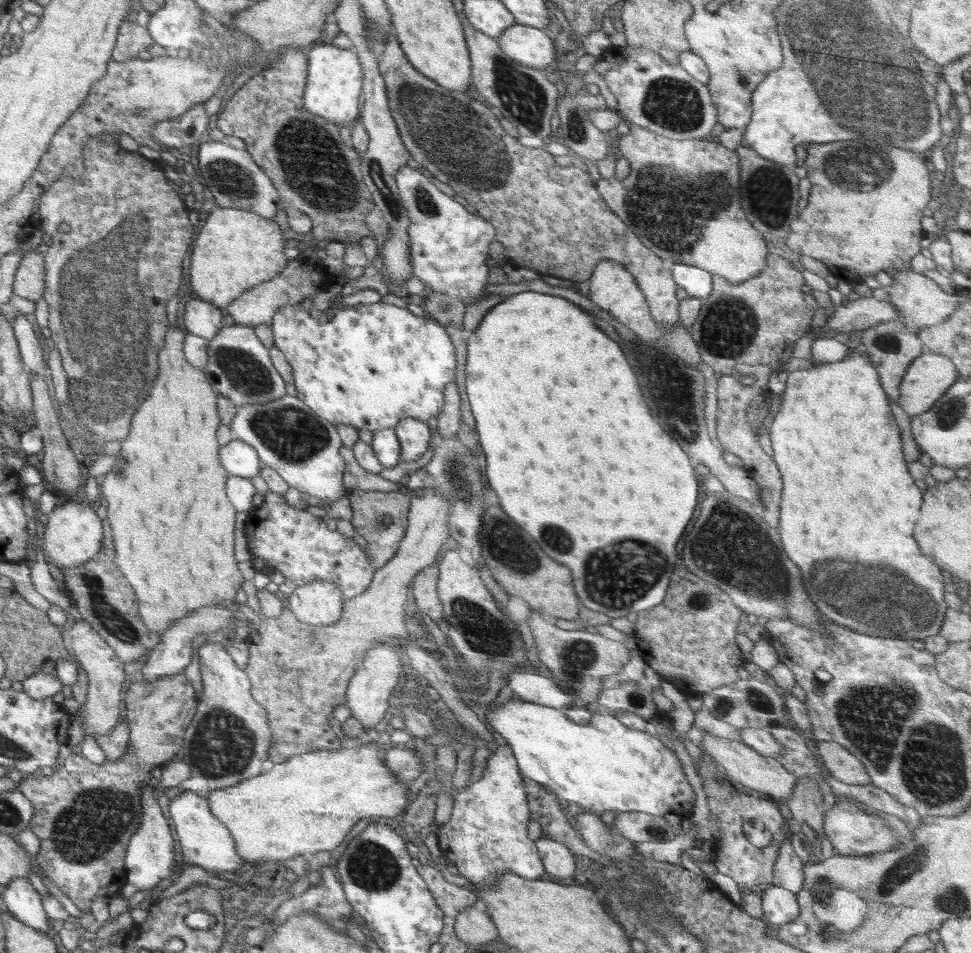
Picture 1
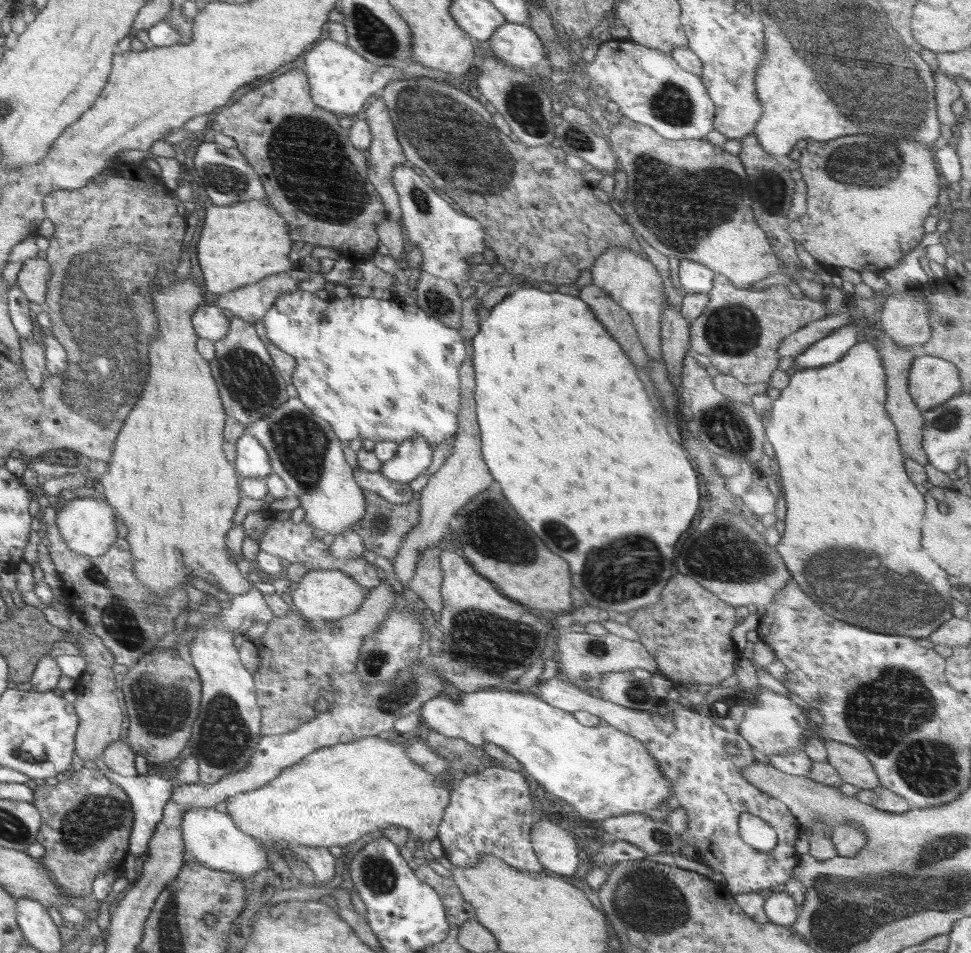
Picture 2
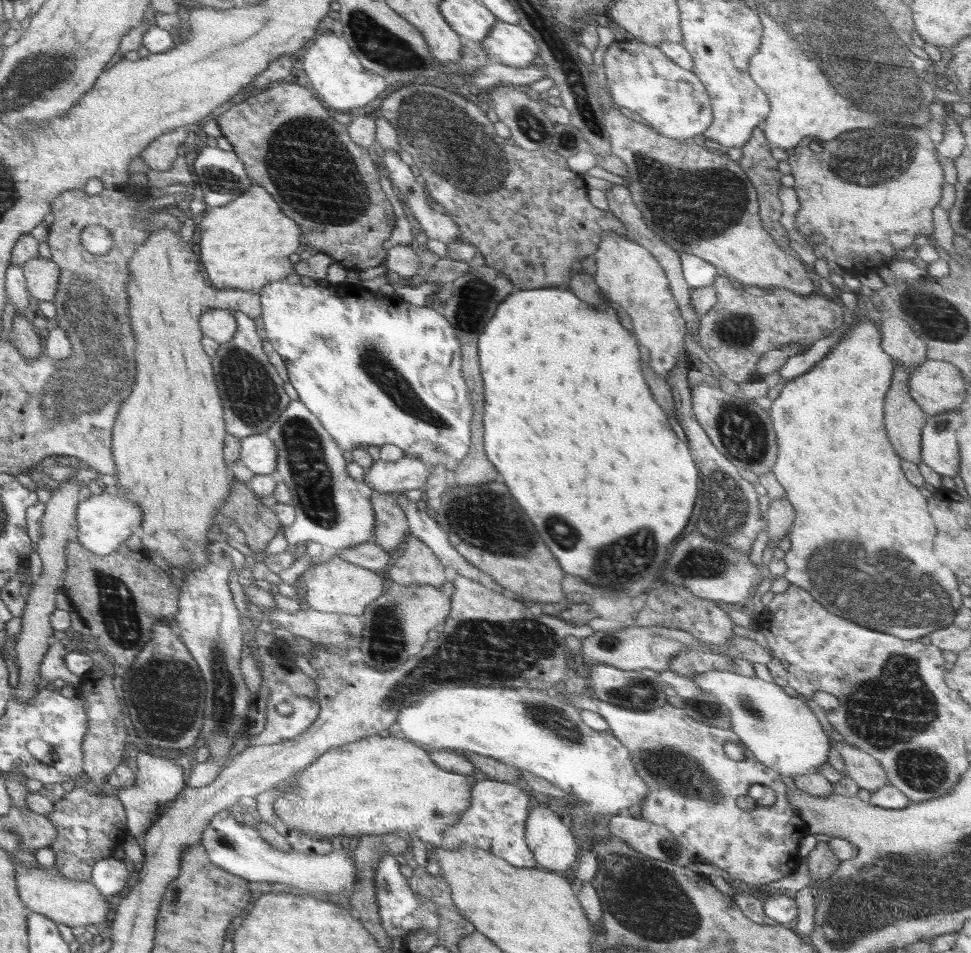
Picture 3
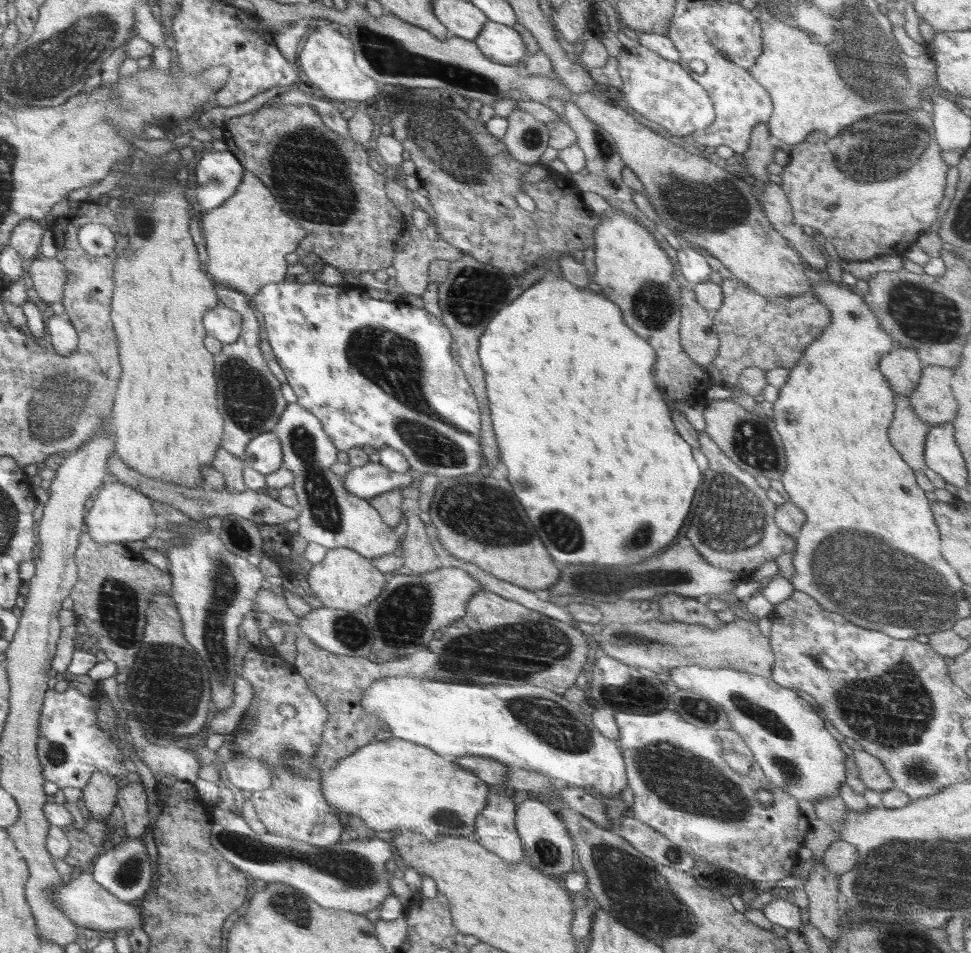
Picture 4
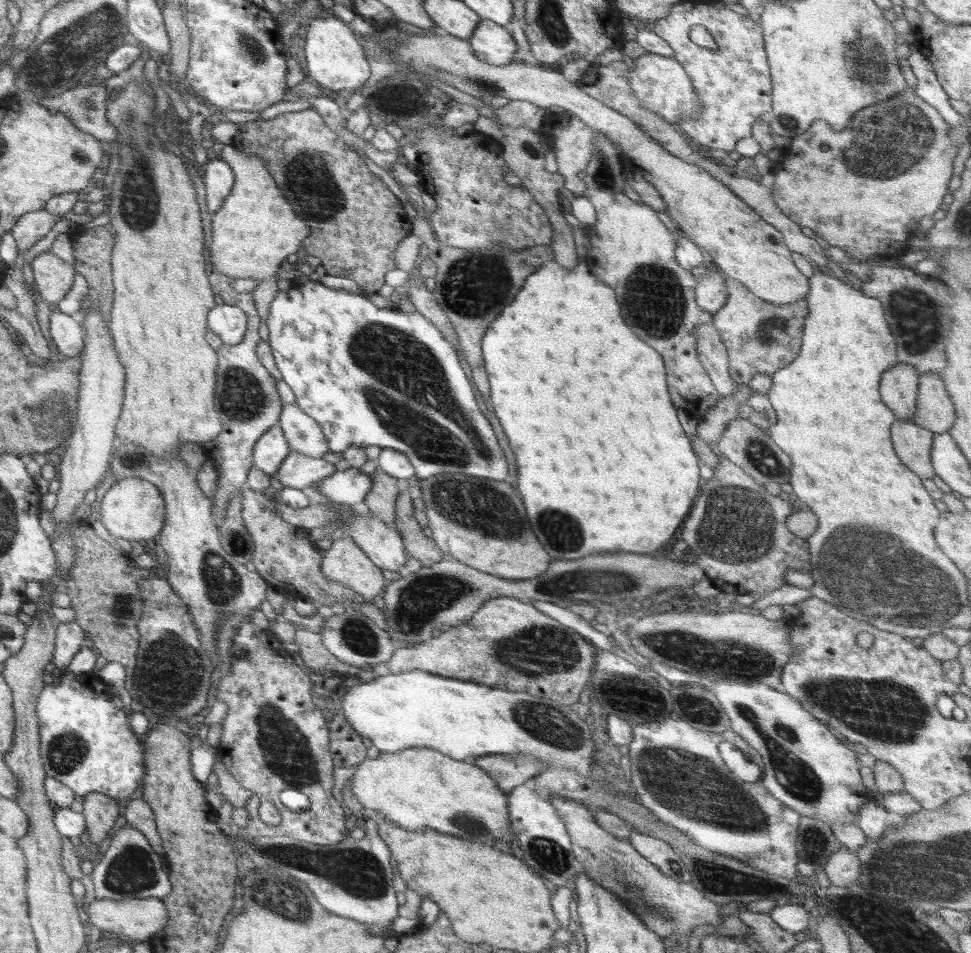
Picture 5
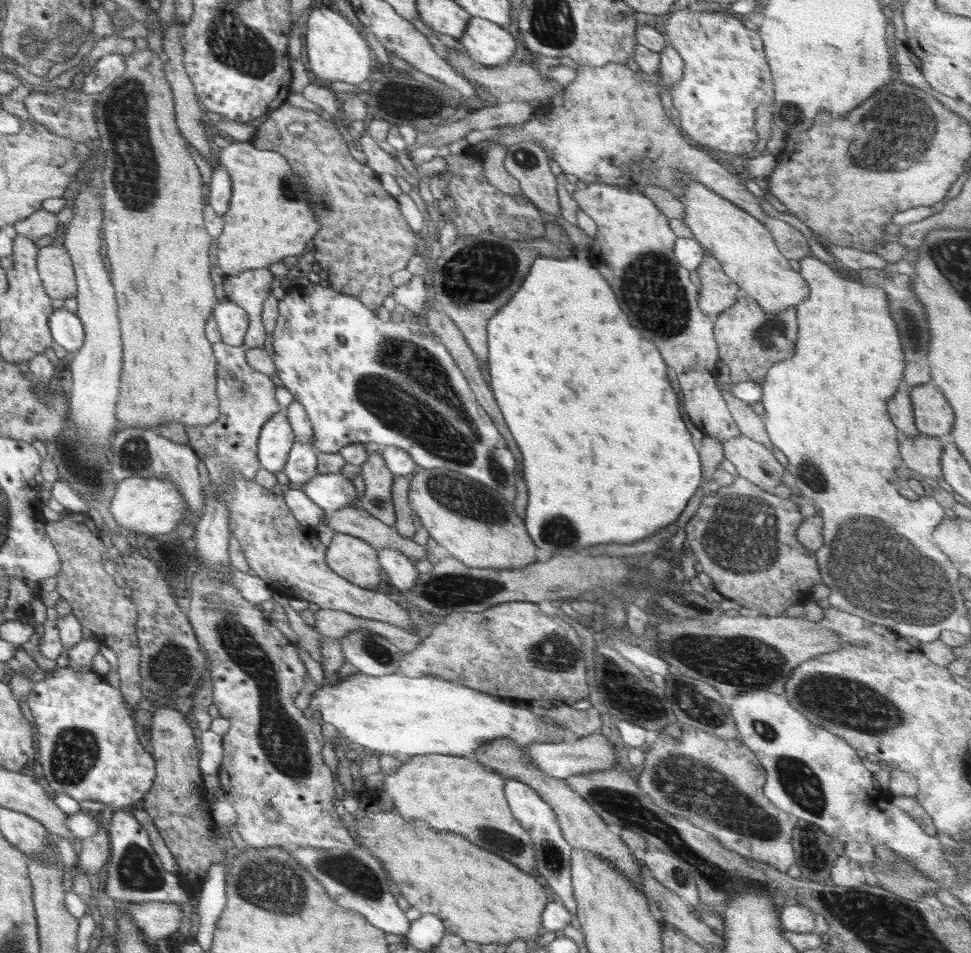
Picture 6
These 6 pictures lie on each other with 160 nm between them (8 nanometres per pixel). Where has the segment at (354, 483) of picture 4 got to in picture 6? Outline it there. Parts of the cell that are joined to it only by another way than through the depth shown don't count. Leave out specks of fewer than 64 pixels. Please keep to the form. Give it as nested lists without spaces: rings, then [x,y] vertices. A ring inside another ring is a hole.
[[[342,473],[318,474],[301,486],[304,494],[326,513],[354,504],[356,489]]]

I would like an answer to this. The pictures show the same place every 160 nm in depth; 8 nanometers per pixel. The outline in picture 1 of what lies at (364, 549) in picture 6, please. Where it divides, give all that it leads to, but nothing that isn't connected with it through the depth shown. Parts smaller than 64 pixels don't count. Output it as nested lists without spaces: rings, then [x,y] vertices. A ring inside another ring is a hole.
[[[316,579],[297,586],[287,597],[293,615],[309,625],[328,626],[338,622],[344,598],[336,585]]]

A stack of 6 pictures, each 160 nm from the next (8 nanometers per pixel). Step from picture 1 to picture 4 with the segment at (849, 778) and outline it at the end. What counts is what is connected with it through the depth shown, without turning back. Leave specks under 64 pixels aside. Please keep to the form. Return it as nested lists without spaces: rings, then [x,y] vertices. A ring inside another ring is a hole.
[[[862,750],[854,752],[852,756],[858,769],[858,778],[864,782],[866,788],[881,794],[894,788],[892,778],[886,773],[884,765],[878,758]]]

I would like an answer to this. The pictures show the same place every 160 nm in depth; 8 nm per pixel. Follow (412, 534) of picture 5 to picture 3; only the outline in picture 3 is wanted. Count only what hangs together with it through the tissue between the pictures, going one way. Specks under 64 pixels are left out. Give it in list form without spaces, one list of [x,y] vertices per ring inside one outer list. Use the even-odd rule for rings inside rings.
[[[408,530],[389,574],[395,583],[401,585],[431,584],[440,588],[447,582],[444,569],[432,549]]]

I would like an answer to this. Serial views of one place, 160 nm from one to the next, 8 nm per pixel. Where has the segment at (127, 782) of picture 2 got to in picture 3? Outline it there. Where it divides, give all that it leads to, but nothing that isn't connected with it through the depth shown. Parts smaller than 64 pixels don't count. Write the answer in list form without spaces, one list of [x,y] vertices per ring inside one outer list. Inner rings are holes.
[[[144,750],[133,751],[135,754],[135,778],[136,783],[130,789],[120,789],[118,799],[124,804],[126,814],[128,814],[128,830],[135,838],[144,836],[149,826],[159,818],[158,806],[164,802],[173,801],[182,789],[184,789],[184,772],[180,764],[176,764],[172,759],[172,752],[168,750],[168,758],[158,758],[152,756],[150,752]]]

